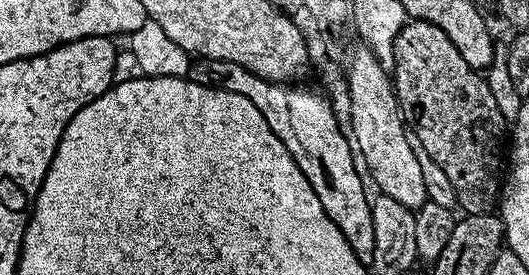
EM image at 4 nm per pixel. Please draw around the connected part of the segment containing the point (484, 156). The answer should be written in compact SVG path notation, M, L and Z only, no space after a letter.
M416 18L407 21L400 36L396 36L392 81L398 106L402 109L402 121L406 123L409 133L424 144L428 156L444 168L448 180L452 180L452 188L456 188L458 206L464 208L466 214L488 214L499 205L500 175L504 170L502 137L505 134L507 137L508 122L502 118L497 107L495 87L490 87L482 77L479 71L470 67L464 56L460 56L456 44L452 44L452 40L448 40L446 33L436 28L436 24Z

